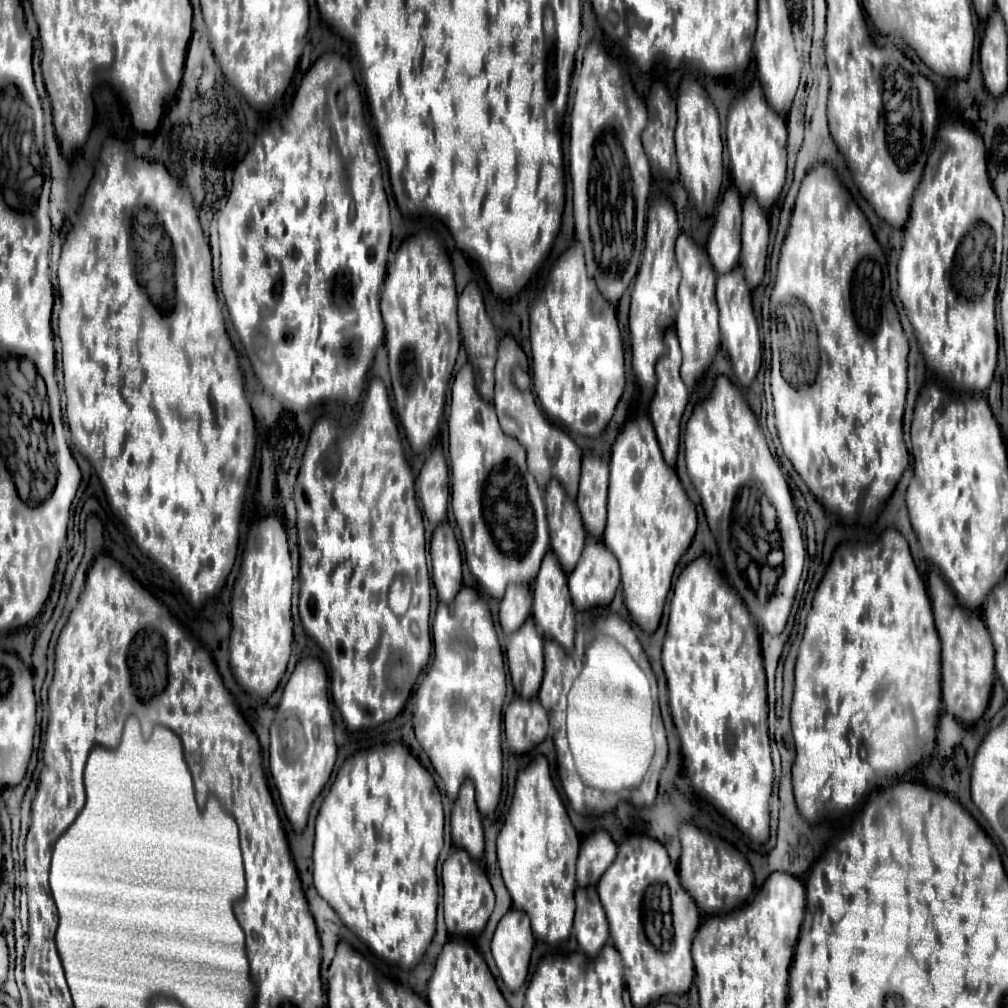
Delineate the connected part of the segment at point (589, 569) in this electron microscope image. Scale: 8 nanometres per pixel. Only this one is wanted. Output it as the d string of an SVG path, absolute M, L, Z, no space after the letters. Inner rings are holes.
M588 537L586 549L582 551L578 565L568 575L568 587L570 587L570 595L572 595L576 609L590 609L594 605L610 603L618 585L620 585L620 565L618 565L616 557L610 553L610 549L606 549L602 539Z

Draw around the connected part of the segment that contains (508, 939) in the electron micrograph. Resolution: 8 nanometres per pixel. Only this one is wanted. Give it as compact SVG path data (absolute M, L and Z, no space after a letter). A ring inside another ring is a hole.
M510 909L498 923L492 937L492 957L498 965L500 977L510 991L516 991L530 965L530 955L534 947L534 935L530 929L530 917L526 911Z

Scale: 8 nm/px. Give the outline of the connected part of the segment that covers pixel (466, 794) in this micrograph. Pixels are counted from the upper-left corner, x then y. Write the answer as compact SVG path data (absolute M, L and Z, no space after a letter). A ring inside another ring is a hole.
M466 779L452 805L452 841L466 849L476 861L484 855L484 831L474 799L474 783Z

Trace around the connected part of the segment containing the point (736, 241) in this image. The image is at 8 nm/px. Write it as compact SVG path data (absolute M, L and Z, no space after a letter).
M730 185L716 211L714 225L706 243L706 251L716 271L726 273L738 265L740 259L740 213L742 197L734 185Z

